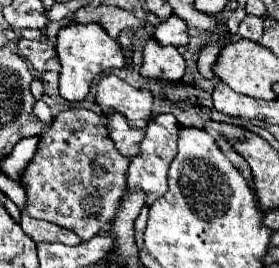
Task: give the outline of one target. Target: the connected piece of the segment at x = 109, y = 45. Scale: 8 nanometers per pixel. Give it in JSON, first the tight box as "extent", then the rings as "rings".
{"extent":[57,24,123,100],"rings":[[[69,24],[63,26],[57,34],[57,58],[61,62],[61,74],[59,74],[59,94],[69,100],[85,100],[89,94],[91,82],[97,74],[103,74],[111,68],[121,68],[123,66],[123,52],[117,40],[113,40],[105,30],[97,24]]]}

